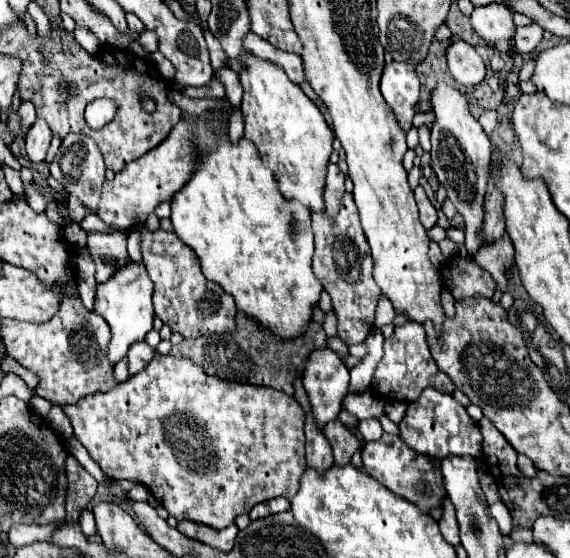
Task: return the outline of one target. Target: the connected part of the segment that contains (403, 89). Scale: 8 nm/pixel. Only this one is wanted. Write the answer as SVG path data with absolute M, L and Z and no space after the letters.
M404 61L388 63L382 73L380 89L384 101L394 111L402 131L408 133L416 115L416 105L420 101L420 79L416 67Z

